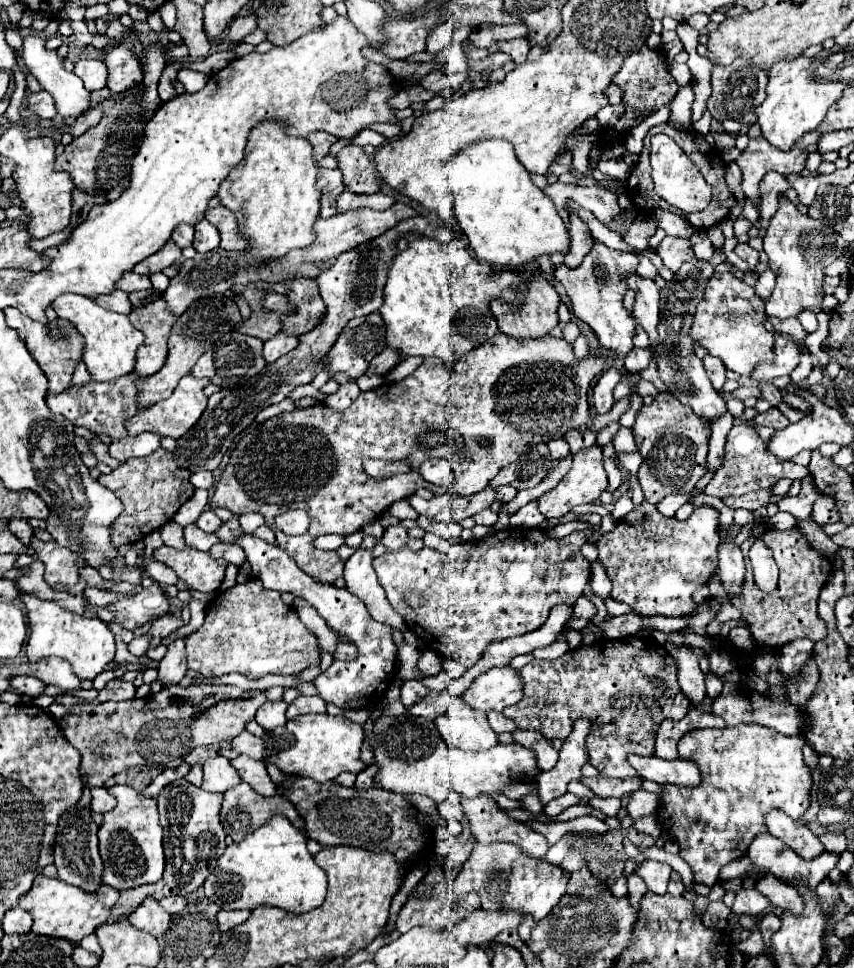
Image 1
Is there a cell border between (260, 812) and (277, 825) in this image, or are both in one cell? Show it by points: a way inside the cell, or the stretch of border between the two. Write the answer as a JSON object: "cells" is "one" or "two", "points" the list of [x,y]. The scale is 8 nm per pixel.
{"cells":"two","points":[[234,842],[241,842],[246,836],[252,834],[260,826],[263,826],[276,814],[285,816],[296,828],[305,831]]}

